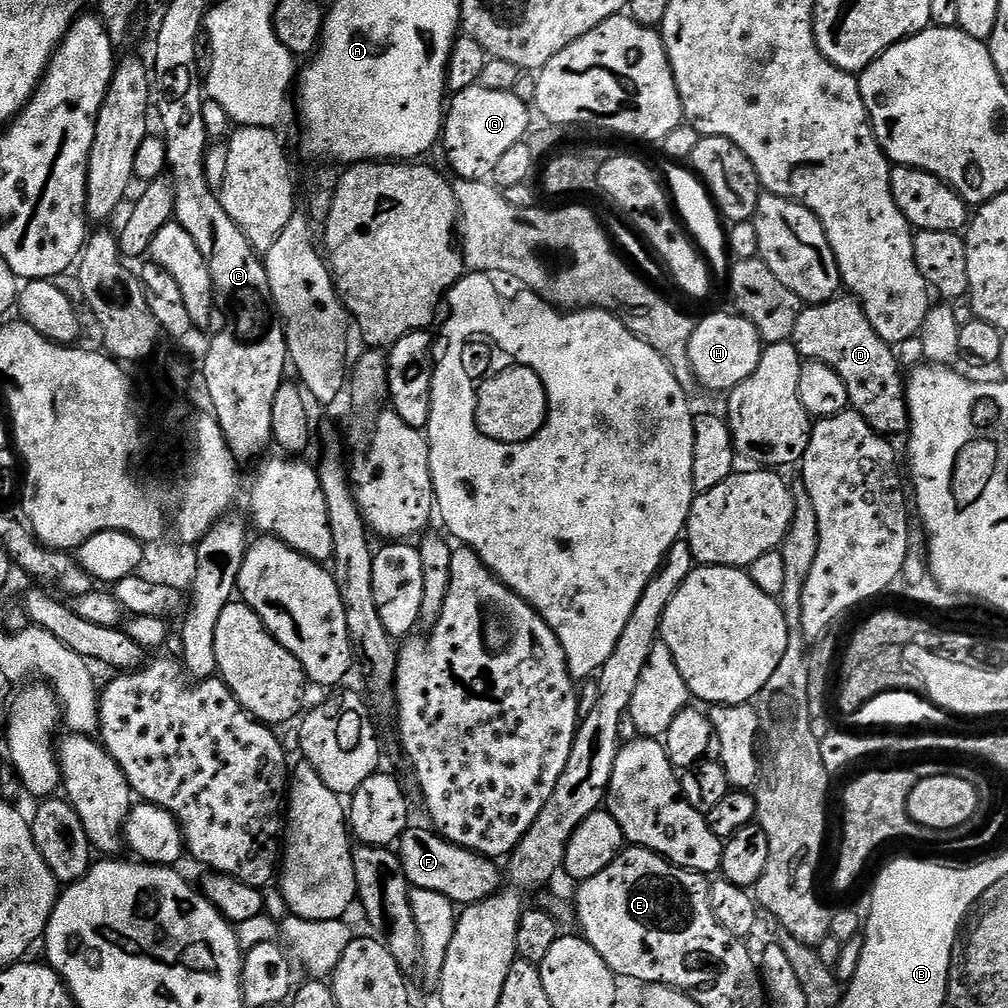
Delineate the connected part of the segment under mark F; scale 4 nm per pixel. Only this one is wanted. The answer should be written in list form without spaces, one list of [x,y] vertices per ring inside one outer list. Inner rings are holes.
[[[409,826],[400,835],[398,855],[402,862],[402,870],[412,888],[434,890],[434,894],[442,894],[447,900],[451,900],[453,905],[467,906],[474,902],[482,902],[495,892],[501,891],[502,872],[501,869],[500,872],[496,869],[495,859],[479,856],[468,848],[452,844],[431,827]]]

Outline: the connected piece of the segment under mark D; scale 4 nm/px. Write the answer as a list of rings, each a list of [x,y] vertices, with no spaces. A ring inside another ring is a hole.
[[[838,294],[825,304],[801,307],[798,323],[791,341],[805,360],[817,360],[830,366],[846,382],[846,394],[851,411],[862,414],[873,430],[885,438],[908,430],[908,397],[906,380],[900,377],[893,345],[887,344],[870,326],[870,318],[862,310],[860,301],[851,294]]]

